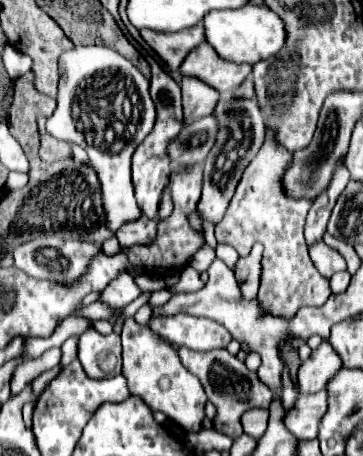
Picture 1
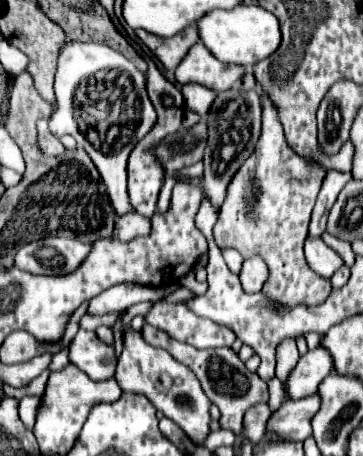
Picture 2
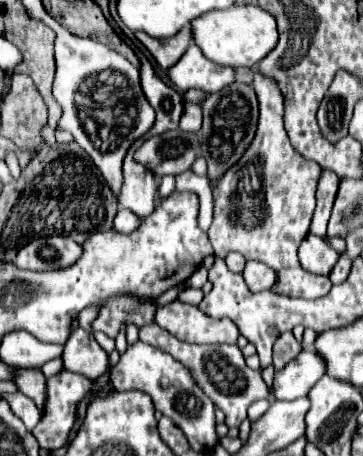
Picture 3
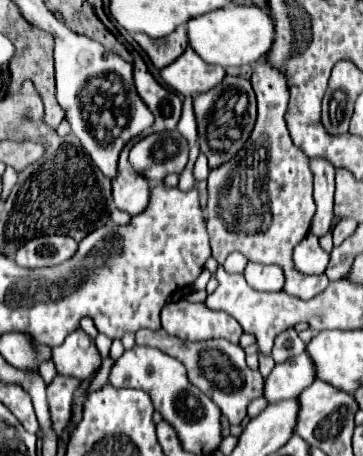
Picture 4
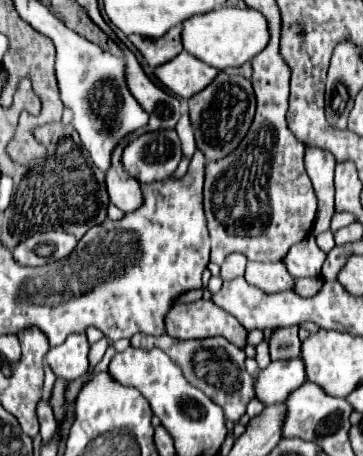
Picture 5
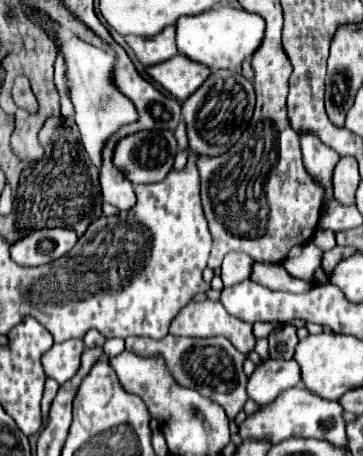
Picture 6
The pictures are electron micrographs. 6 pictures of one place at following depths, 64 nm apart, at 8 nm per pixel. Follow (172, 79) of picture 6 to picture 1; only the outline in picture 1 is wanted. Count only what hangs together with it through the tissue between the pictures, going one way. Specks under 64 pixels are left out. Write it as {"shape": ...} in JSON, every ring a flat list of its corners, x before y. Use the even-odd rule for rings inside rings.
{"shape":[[208,42,194,48,180,66,182,76,196,76,218,92,230,92,238,88,246,80,250,70,250,64,236,64,220,58]]}

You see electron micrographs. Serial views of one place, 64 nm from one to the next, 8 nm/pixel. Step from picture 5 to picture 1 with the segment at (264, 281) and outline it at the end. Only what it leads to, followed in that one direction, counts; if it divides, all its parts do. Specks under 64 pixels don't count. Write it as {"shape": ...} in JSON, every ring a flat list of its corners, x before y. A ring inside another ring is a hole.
{"shape":[[250,254,246,258,238,258,234,266,234,276,240,284,240,292,246,300,254,300,260,286,260,254]]}

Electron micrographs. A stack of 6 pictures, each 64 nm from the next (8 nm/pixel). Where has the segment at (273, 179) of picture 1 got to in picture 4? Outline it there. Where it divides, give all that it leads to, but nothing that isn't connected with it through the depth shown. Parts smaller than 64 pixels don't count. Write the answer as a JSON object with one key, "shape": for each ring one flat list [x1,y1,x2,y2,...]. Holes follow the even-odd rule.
{"shape":[[266,56,252,66,252,88,258,98,258,120,252,136,228,164,212,170,208,176,206,214,212,256,222,264,230,252,242,252,249,261,276,264,284,268,284,292,298,298,314,298,330,284,330,280,326,276,308,276,298,272,292,260,292,248,308,234,310,220,316,210,312,198,312,170,308,156,292,144,284,122,288,104,286,78,264,62]]}

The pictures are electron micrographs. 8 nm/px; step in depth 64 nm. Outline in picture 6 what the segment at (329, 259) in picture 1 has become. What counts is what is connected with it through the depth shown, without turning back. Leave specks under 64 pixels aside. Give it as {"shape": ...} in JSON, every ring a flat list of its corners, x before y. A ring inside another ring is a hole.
{"shape":[[310,240,308,244,296,246,288,252,288,256,284,260,284,268,294,278,302,278,302,280,310,282,310,280,314,280,314,272,322,264,320,256,322,256,322,250,314,244,314,240]]}

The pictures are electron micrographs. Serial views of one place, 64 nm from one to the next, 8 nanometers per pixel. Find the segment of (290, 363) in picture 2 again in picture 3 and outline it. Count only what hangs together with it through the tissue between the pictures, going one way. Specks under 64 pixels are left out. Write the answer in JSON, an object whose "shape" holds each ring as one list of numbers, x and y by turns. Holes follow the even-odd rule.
{"shape":[[292,332,282,334,274,344,274,370,280,372,288,362,292,362,300,354,302,346,296,342]]}

